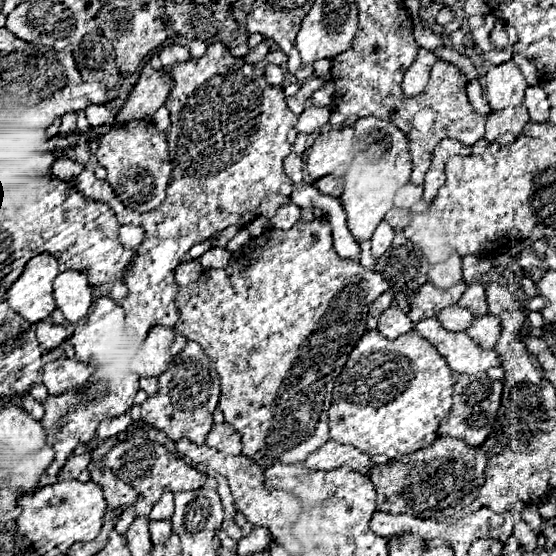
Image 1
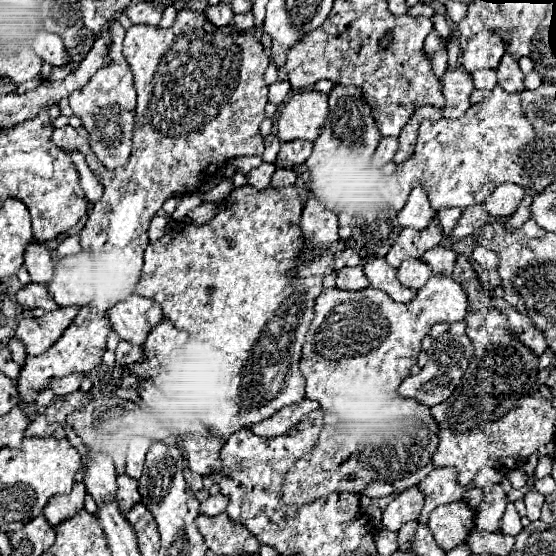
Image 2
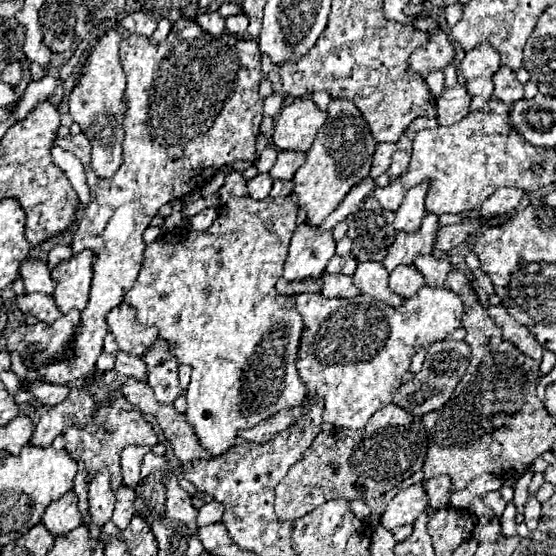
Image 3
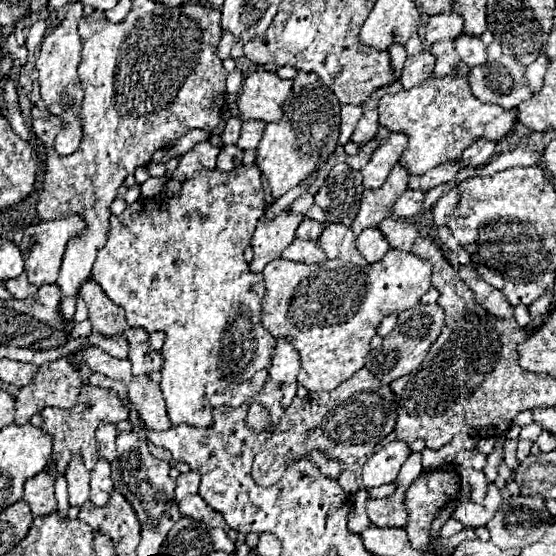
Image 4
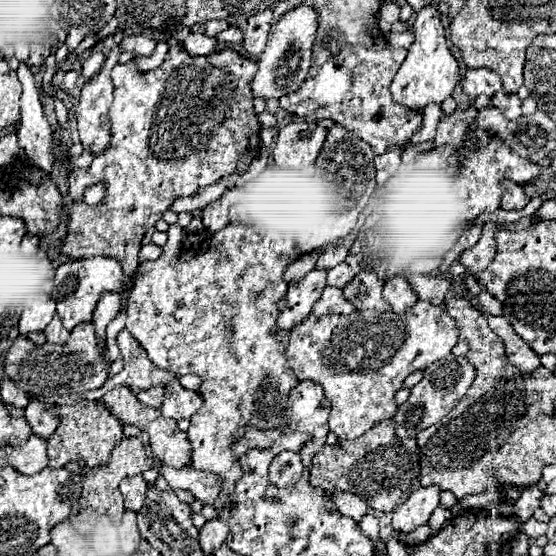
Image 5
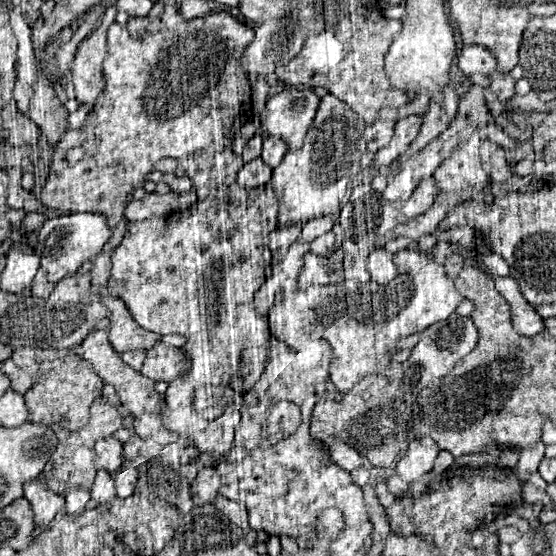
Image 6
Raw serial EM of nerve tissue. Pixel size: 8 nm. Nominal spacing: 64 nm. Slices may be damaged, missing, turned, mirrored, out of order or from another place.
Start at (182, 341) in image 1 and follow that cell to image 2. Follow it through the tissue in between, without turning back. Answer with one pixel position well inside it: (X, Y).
(131, 320)

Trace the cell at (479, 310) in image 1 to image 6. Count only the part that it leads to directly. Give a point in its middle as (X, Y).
(412, 262)

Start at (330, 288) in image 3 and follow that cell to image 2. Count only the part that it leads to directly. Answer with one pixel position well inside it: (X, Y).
(350, 279)

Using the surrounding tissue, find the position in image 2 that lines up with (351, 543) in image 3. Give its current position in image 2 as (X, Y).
(353, 535)

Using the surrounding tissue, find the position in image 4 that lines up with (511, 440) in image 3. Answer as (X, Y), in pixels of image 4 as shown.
(487, 400)

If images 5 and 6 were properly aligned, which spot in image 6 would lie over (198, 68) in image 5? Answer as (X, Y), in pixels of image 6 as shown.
(195, 30)

